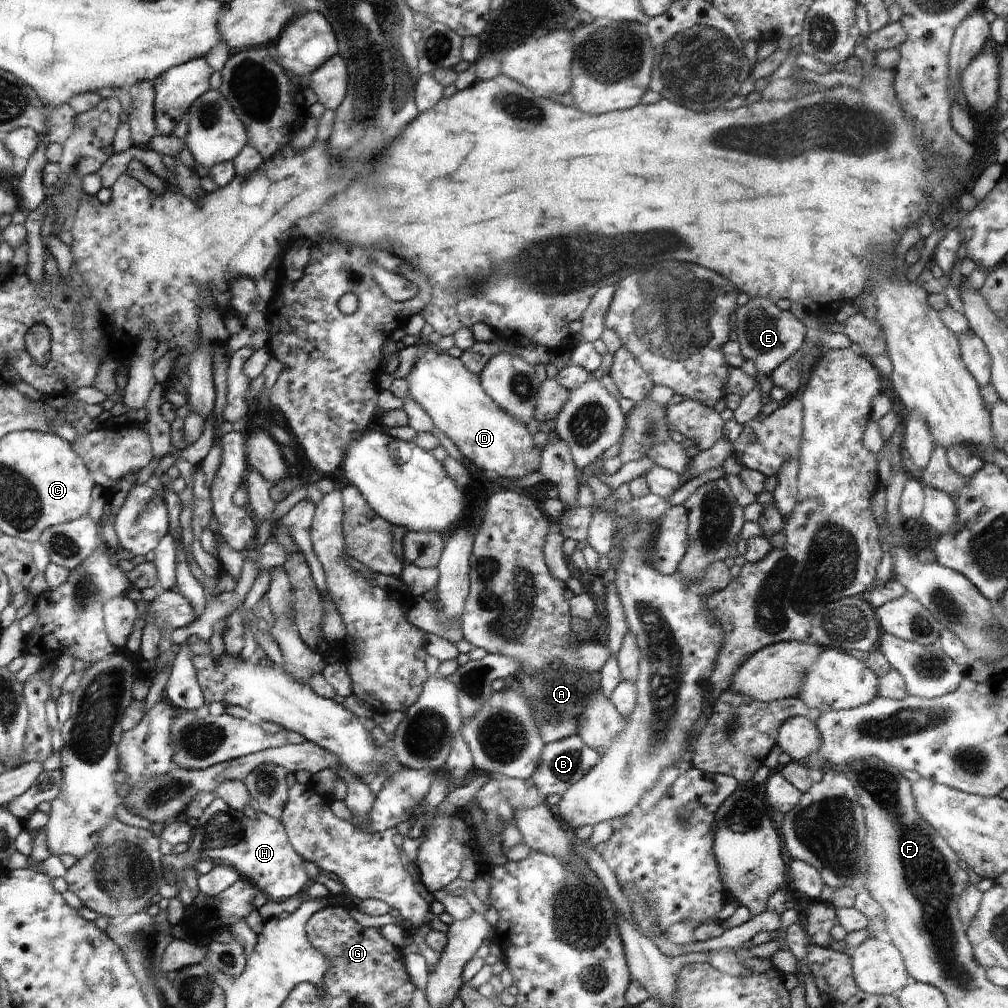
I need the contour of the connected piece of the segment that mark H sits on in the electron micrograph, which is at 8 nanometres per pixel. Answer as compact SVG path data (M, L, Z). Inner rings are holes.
M217 798L198 819L186 854L186 864L194 868L198 862L208 860L214 864L232 866L240 878L246 878L258 886L258 892L266 901L286 901L300 894L308 882L304 872L304 858L294 852L285 826L278 819L265 813L256 814L258 820L250 820L242 810L234 810Z

